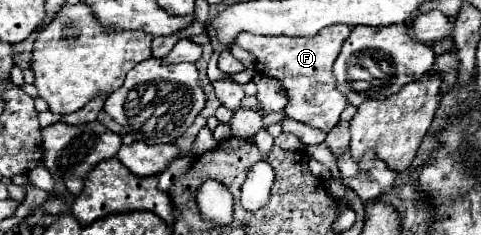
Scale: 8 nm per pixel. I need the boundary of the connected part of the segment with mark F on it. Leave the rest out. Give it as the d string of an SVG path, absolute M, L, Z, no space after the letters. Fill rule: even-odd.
M331 25L331 27L321 29L313 37L253 35L253 33L243 31L237 35L235 45L255 55L257 59L255 67L259 73L273 77L283 85L289 97L289 103L285 107L287 117L307 123L311 127L317 127L323 133L329 133L337 125L343 109L347 107L345 95L337 91L335 81L333 81L333 61L337 59L349 33L351 33L349 25Z

